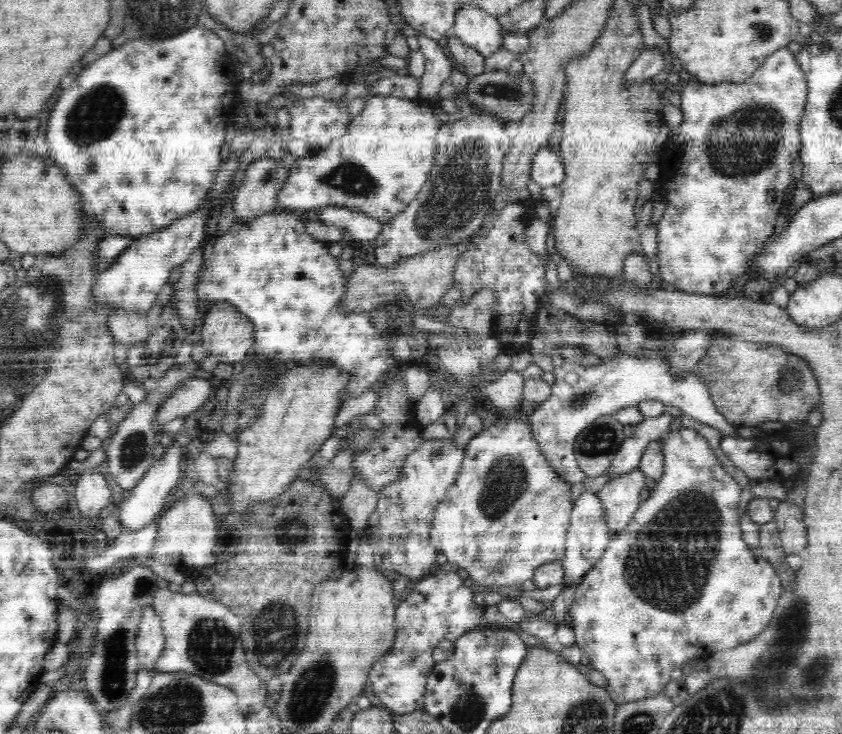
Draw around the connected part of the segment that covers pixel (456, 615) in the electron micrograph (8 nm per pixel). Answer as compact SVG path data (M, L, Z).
M437 569L434 575L441 573L438 578L425 578L417 584L414 592L399 604L395 612L395 623L397 626L396 640L393 650L376 662L369 673L368 692L372 694L377 705L387 709L392 714L410 714L416 710L423 710L424 695L426 694L427 682L434 668L433 661L434 648L443 640L454 642L455 639L466 634L469 630L484 624L483 613L486 606L472 591L467 578L459 571L453 570L449 573Z

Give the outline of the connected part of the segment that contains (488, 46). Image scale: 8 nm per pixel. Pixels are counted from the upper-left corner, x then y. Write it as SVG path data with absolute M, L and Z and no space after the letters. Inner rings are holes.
M466 4L458 10L451 34L485 58L490 58L503 47L502 30L495 16L486 14L477 6Z

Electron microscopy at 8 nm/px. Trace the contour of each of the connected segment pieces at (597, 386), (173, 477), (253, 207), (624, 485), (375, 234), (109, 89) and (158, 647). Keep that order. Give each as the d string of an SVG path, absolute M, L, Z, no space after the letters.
M652 338L645 342L645 351L639 355L618 353L602 359L601 364L597 366L584 367L565 361L559 356L555 347L545 343L542 352L551 357L555 383L551 395L544 402L539 403L527 417L530 434L539 445L540 452L552 463L554 471L566 480L566 483L570 483L570 486L583 482L587 477L579 467L573 450L576 437L581 430L592 425L602 416L615 414L620 409L636 406L644 400L659 400L667 408L673 406L681 412L682 416L690 416L692 420L712 426L722 435L734 437L743 434L718 412L712 401L710 389L702 382L702 377L694 369L683 377L674 375L668 367L668 350L666 353L662 350L666 350L662 347L662 340Z
M174 437L173 445L166 450L164 456L152 463L152 466L144 473L144 476L126 492L122 501L116 505L116 512L120 514L119 521L124 528L123 532L136 532L136 530L142 530L145 526L153 523L156 520L156 516L162 513L164 502L170 494L170 490L176 486L178 478L180 478L180 460L182 460L182 454L184 450L180 448L178 444L180 438Z
M262 155L244 170L244 180L236 190L234 214L236 220L247 221L272 213L279 206L278 194L287 184L291 170L280 159Z
M639 468L626 471L620 476L612 478L600 490L599 496L604 513L606 513L606 523L610 527L612 534L616 534L632 520L632 516L638 508L640 492L644 488L646 475Z
M328 206L315 210L319 214L319 220L326 225L333 225L342 229L356 242L377 240L380 237L382 226L379 220L370 218L352 209L342 209L336 206Z
M198 26L174 38L136 40L112 50L84 68L72 86L62 90L48 120L48 158L63 170L82 196L84 212L99 222L106 235L136 238L157 233L204 204L223 162L220 148L226 130L236 114L235 75L224 41Z
M152 605L144 608L137 627L135 640L140 665L149 672L156 673L158 669L154 669L154 665L164 652L166 640L162 630L162 619Z

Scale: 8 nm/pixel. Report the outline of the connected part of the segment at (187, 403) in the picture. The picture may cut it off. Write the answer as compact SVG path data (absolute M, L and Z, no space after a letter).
M192 377L184 382L184 386L176 388L174 394L153 415L154 427L162 427L170 420L187 416L198 410L214 393L212 381L206 378Z

